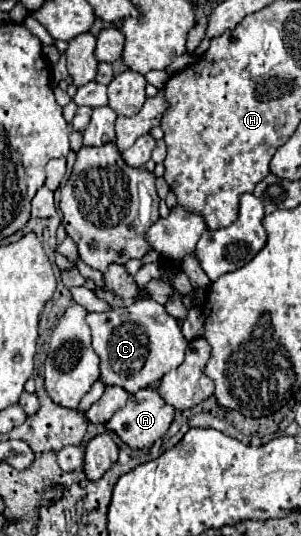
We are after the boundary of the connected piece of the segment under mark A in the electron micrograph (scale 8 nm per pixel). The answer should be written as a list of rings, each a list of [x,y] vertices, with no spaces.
[[[150,385],[146,389],[140,389],[140,391],[132,393],[126,407],[122,407],[106,423],[106,427],[112,429],[126,445],[130,445],[134,449],[144,449],[144,447],[152,447],[154,441],[158,441],[168,431],[168,427],[174,419],[174,413],[176,413],[176,409],[162,399],[162,395],[158,393],[158,389],[154,385]]]

